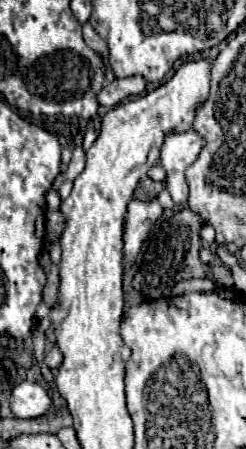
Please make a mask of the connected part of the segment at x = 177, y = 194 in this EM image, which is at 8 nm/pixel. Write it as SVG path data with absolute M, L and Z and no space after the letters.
M194 130L184 134L170 134L162 144L162 166L168 174L166 186L172 200L180 206L188 206L188 184L184 180L184 170L198 158L204 148L204 138Z

